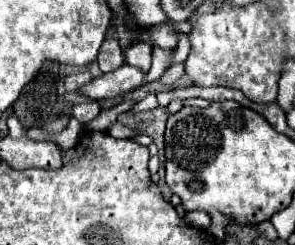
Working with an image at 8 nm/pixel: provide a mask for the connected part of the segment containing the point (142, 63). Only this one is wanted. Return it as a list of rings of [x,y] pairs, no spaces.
[[[136,42],[130,46],[128,54],[128,64],[142,68],[142,71],[148,72],[152,62],[152,46],[148,42]]]

